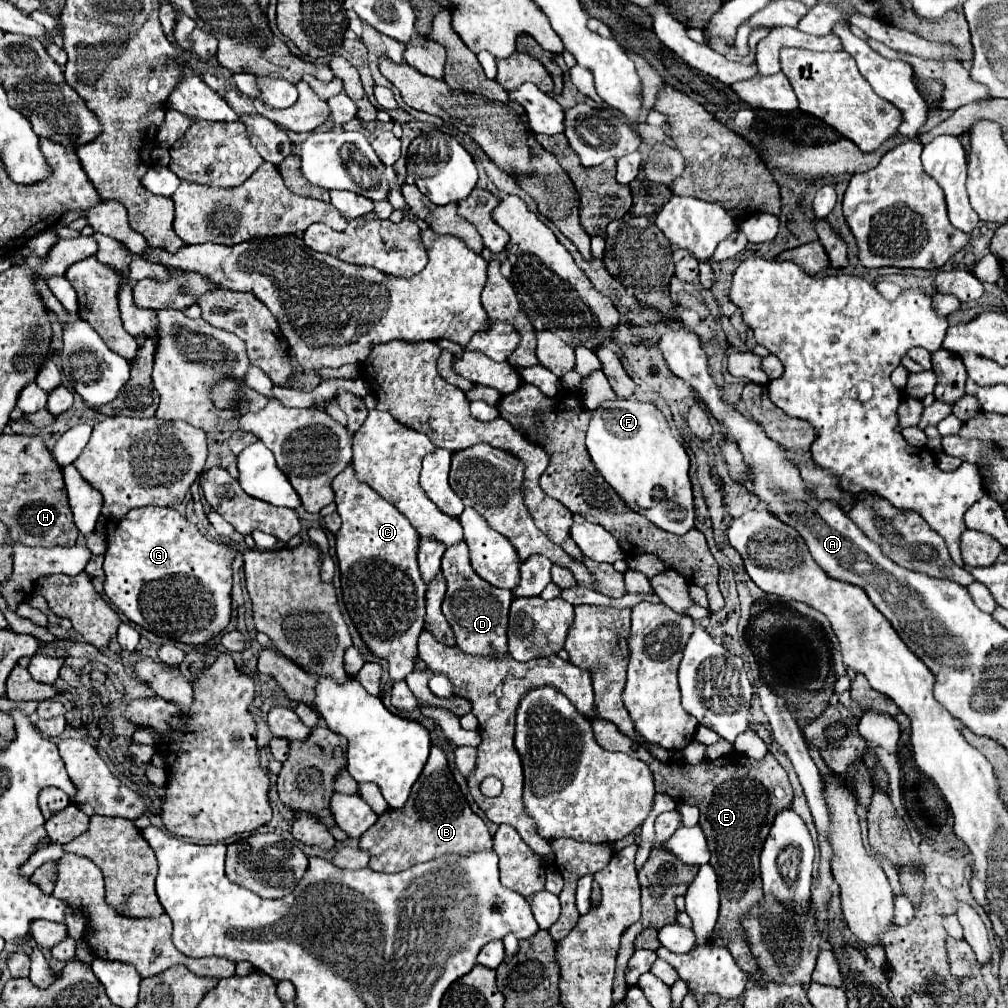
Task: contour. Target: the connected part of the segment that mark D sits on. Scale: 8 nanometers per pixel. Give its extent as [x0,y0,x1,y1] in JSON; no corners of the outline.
[441,543,513,657]

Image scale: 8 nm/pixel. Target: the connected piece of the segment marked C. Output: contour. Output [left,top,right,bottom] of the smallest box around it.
[333,465,425,683]

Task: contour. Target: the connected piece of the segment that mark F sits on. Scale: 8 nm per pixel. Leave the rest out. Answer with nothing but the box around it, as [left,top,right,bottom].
[587,399,695,535]

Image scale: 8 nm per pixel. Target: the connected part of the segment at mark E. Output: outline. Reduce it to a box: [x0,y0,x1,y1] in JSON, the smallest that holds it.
[593,719,793,971]

